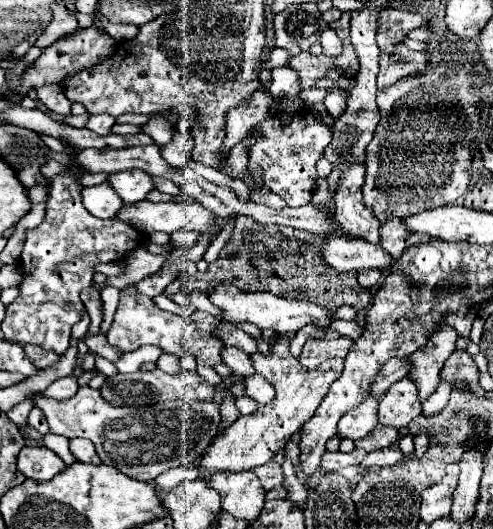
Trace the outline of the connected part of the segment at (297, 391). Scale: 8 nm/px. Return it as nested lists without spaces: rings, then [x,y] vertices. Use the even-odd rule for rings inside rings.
[[[279,337],[271,345],[269,355],[263,355],[257,351],[249,357],[253,361],[253,369],[259,375],[263,375],[267,381],[271,381],[271,385],[277,391],[277,397],[271,403],[257,407],[255,413],[245,417],[241,415],[233,425],[225,427],[217,435],[215,443],[209,445],[209,449],[205,451],[203,459],[197,465],[199,479],[203,481],[207,481],[215,471],[231,471],[231,473],[249,471],[273,459],[273,455],[285,447],[291,435],[297,433],[303,427],[303,423],[307,423],[307,419],[313,417],[321,399],[327,395],[331,383],[341,375],[341,361],[325,361],[317,369],[305,369],[289,353],[289,339],[285,337]]]

